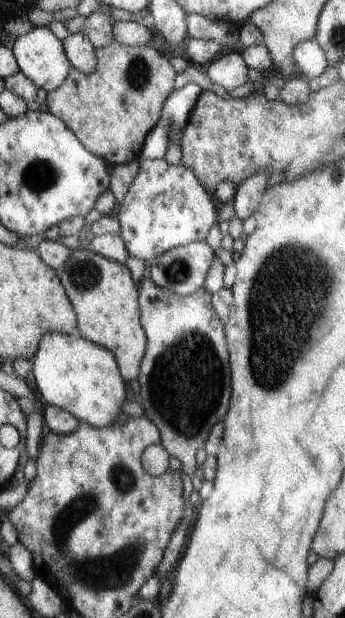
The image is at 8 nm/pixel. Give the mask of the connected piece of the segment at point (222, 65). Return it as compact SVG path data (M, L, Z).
M228 52L218 56L207 69L207 75L213 84L224 87L227 92L245 84L250 84L248 66L241 59L241 55Z

